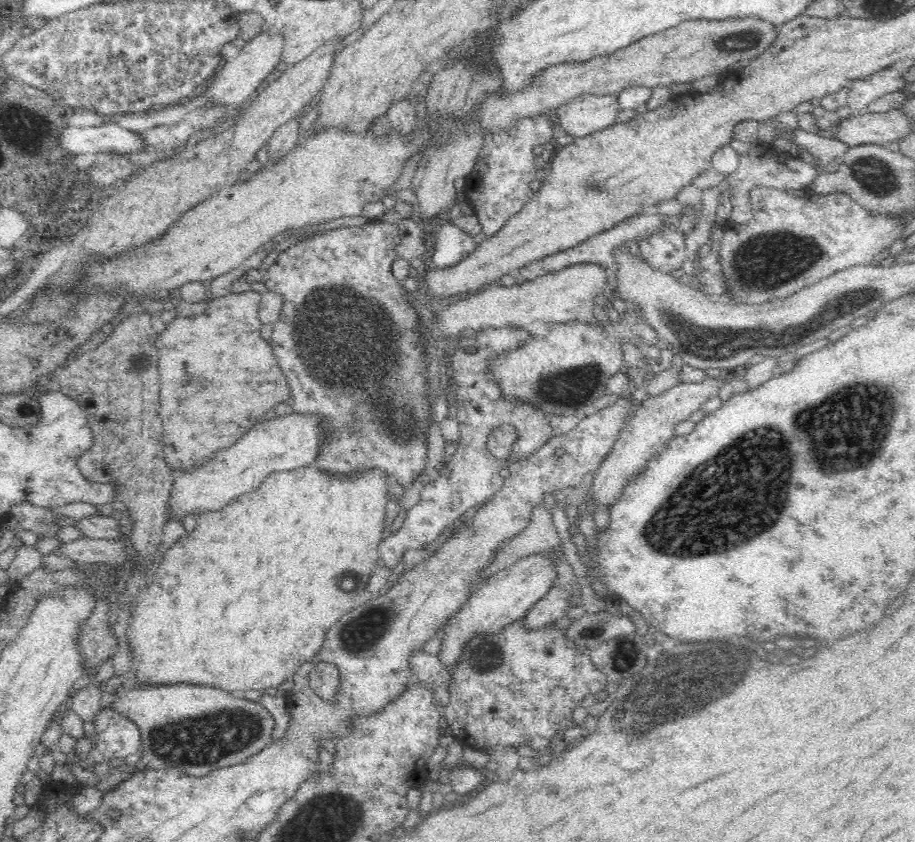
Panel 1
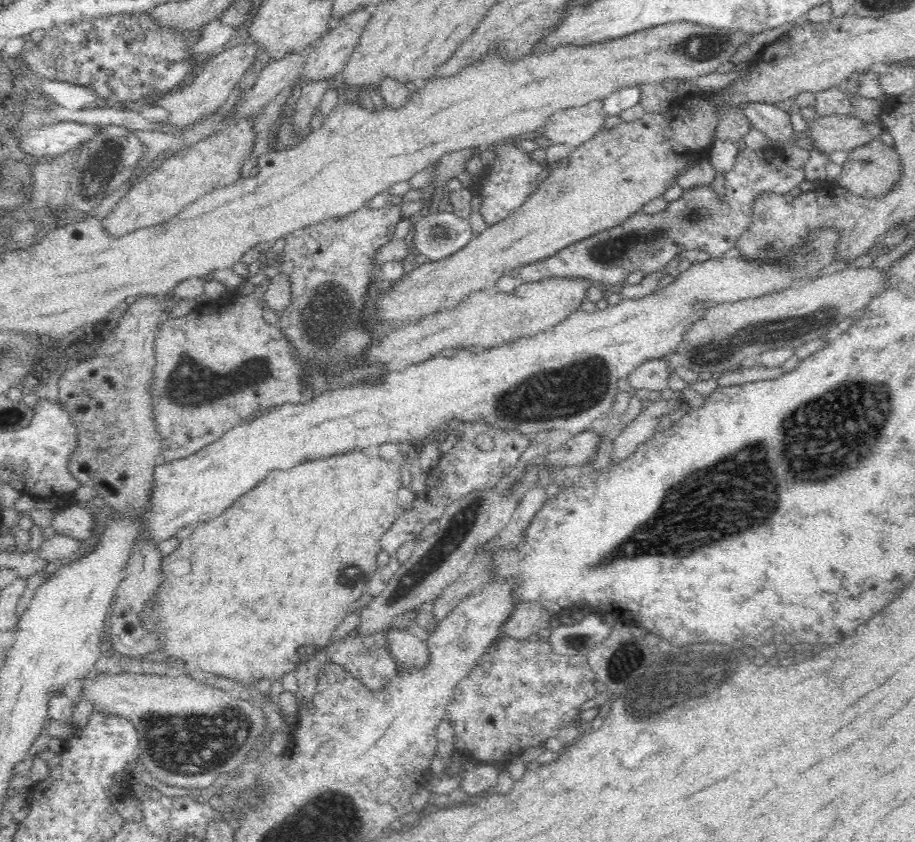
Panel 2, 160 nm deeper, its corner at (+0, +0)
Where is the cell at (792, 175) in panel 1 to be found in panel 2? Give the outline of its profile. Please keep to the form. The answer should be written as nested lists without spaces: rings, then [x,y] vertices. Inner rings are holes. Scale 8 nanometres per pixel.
[[[746,147],[739,151],[732,170],[723,173],[725,184],[722,198],[709,185],[686,188],[684,194],[669,202],[663,211],[655,214],[632,213],[612,228],[565,246],[548,258],[521,266],[520,278],[524,283],[546,278],[585,278],[611,289],[625,285],[628,274],[632,272],[640,270],[647,275],[664,270],[676,254],[684,251],[695,252],[698,248],[712,258],[722,256],[736,246],[740,234],[750,226],[756,198],[764,192],[789,194],[803,184],[804,173],[803,169],[786,168],[786,164],[784,168],[776,168],[762,157],[761,151]]]

